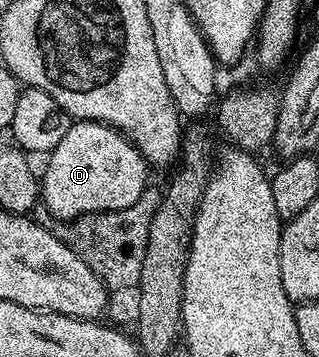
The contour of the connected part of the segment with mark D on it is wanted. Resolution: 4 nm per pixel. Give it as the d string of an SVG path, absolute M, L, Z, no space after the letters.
M73 121L72 127L62 136L52 153L47 155L44 174L40 178L40 197L56 220L81 218L83 214L105 214L107 210L125 210L130 204L137 202L149 189L148 173L150 167L142 152L126 135L101 122Z

